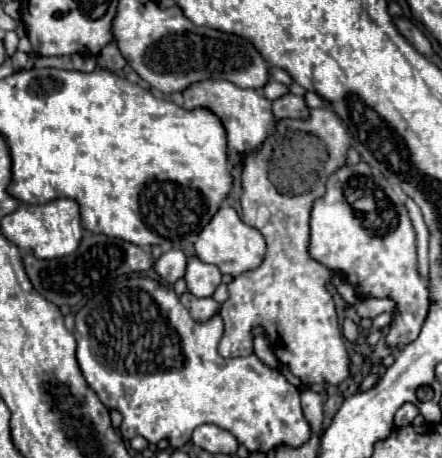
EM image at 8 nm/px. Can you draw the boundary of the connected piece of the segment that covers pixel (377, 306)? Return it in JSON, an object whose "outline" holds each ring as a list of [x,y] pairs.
{"outline":[[[373,297],[361,299],[361,301],[355,303],[355,307],[357,307],[357,313],[359,313],[361,317],[371,317],[371,319],[377,317],[379,313],[383,313],[383,311],[395,315],[395,309],[397,309],[395,301],[389,299],[389,297],[383,297],[383,299],[373,299]]]}

